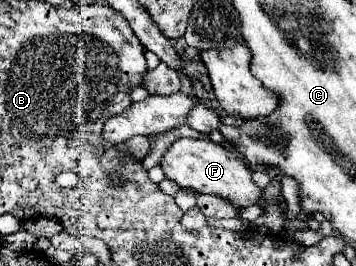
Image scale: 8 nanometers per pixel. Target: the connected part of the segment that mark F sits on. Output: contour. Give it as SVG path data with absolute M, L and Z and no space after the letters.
M176 139L162 157L160 165L164 169L164 175L184 189L228 199L238 209L250 205L268 205L264 199L264 191L250 177L250 167L246 167L246 163L234 151L220 147L210 139Z

